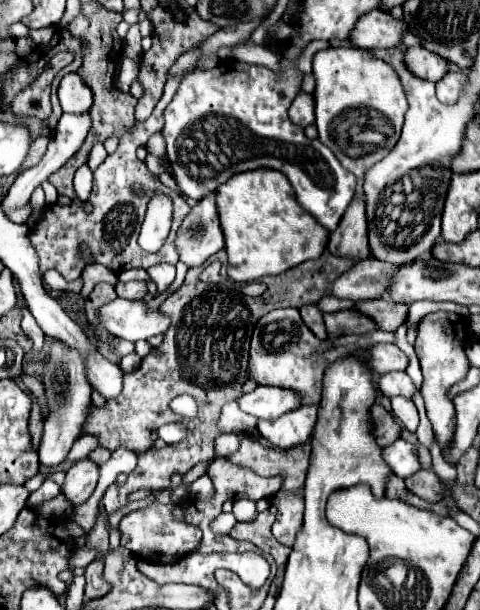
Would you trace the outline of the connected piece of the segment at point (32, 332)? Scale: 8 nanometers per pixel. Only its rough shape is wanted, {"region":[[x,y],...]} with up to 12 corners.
{"region":[[22,300],[16,308],[24,314],[22,328],[34,340],[34,350],[40,352],[44,332],[36,326],[32,314],[28,314]]}

